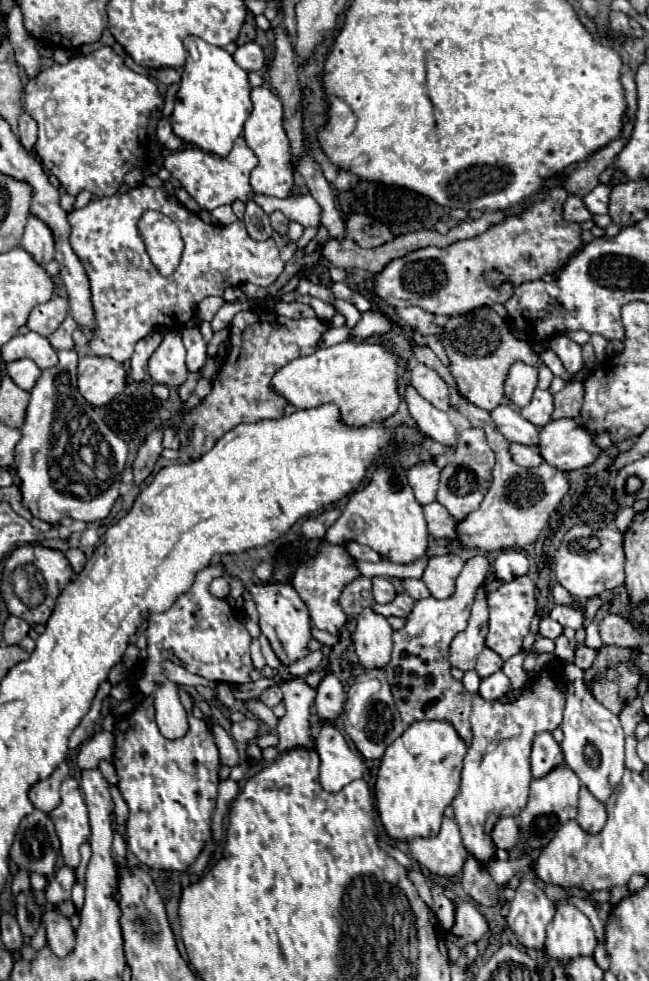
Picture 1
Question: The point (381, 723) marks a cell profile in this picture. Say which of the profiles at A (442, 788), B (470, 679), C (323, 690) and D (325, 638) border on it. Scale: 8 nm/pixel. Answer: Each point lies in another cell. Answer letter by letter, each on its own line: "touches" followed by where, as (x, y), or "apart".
A: touches (392, 742)
B: apart
C: touches (343, 709)
D: apart

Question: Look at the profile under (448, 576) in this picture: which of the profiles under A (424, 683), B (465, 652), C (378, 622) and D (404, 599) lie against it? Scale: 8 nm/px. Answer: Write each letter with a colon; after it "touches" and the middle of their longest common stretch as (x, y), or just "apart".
A: touches (455, 586)
B: apart
C: apart
D: apart

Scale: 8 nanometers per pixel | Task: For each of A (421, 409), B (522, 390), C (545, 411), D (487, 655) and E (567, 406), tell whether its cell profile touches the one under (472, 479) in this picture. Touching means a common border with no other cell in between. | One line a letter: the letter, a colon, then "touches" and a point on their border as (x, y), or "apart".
A: touches (456, 441)
B: apart
C: apart
D: apart
E: apart

